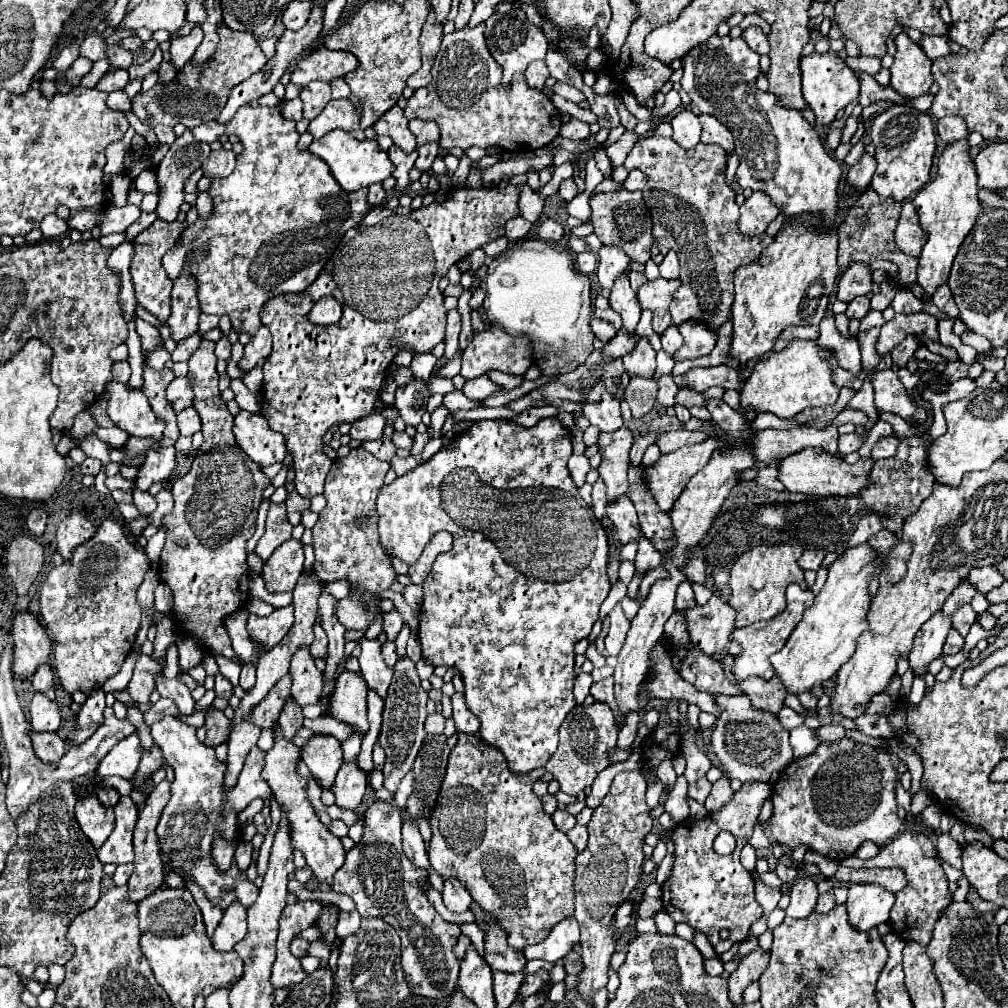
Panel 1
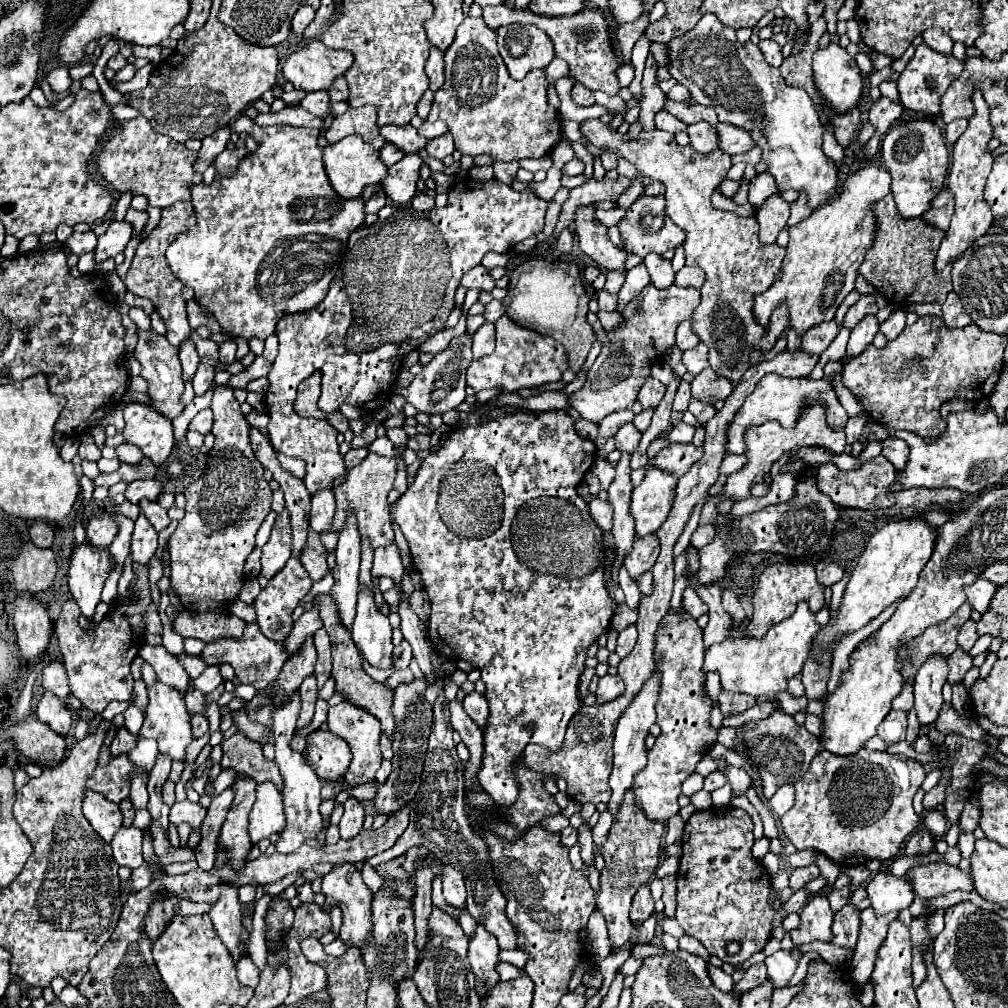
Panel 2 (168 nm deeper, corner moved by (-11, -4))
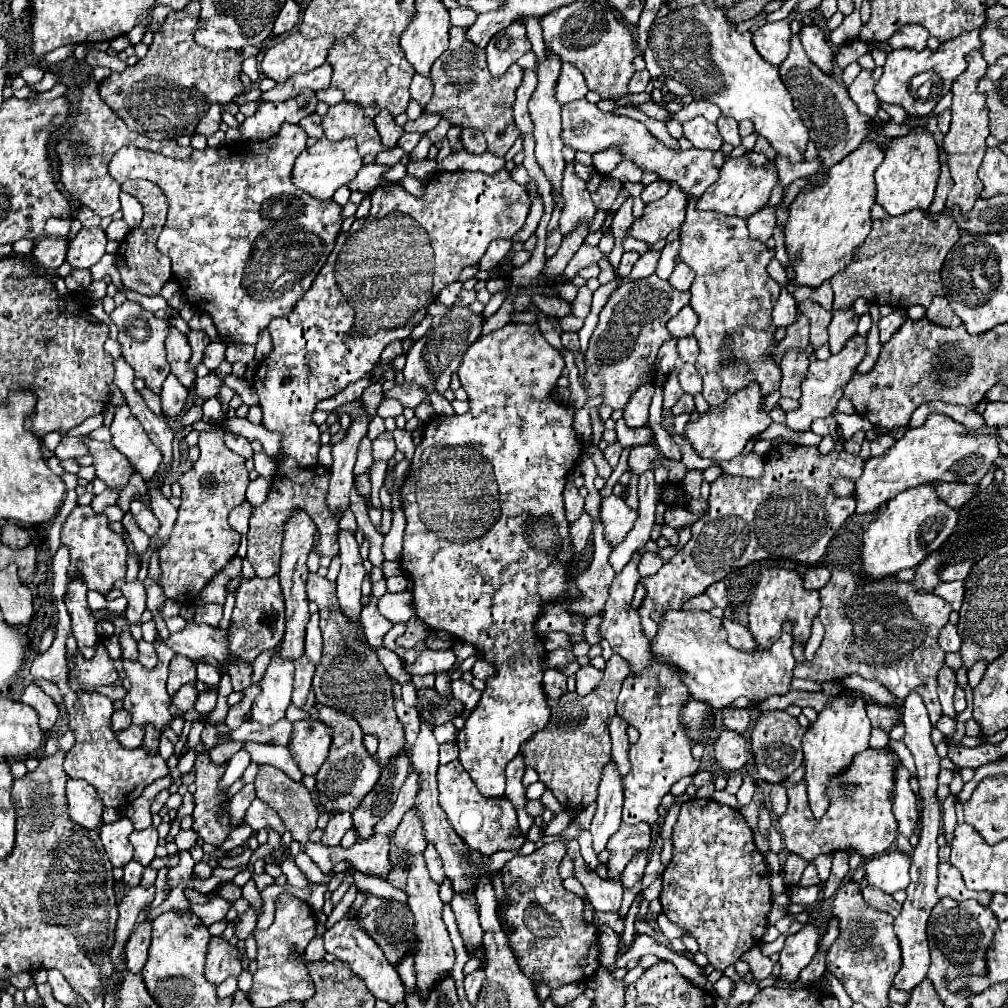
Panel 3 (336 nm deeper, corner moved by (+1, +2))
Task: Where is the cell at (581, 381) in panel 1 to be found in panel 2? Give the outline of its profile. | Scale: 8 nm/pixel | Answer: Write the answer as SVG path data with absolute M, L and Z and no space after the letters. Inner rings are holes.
M649 283L647 289L643 289L641 299L627 305L623 313L629 325L625 329L617 329L609 333L611 341L607 347L601 349L599 357L589 369L585 385L579 391L569 395L571 407L577 409L581 417L585 417L587 421L595 421L595 423L599 423L603 417L615 411L631 409L643 381L649 377L651 363L659 361L665 355L665 351L675 343L677 325L691 317L691 311L697 307L697 303L699 303L697 289L683 289L683 287L671 285L669 289L659 291ZM637 305L641 307L639 315L633 313Z

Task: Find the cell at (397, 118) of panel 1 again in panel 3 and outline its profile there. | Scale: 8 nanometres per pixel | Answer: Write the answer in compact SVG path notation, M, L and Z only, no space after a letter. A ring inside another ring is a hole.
M381 111L373 121L375 121L375 127L377 127L379 135L381 135L383 145L385 147L395 147L399 137L403 135L403 129L399 125L395 125L393 115L389 111Z

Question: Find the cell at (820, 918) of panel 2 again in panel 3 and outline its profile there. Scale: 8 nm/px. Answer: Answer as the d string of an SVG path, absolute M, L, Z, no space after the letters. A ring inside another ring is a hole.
M803 925L803 929L797 935L787 937L783 951L779 953L779 963L781 963L781 975L779 979L785 983L795 983L799 979L799 973L811 963L817 943L819 943L821 931L817 925Z

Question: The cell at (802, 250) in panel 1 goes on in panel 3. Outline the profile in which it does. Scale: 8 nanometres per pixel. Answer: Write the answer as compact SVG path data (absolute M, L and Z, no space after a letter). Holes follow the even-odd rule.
M867 139L829 169L823 185L809 185L791 203L789 221L785 225L785 249L797 273L797 285L819 287L851 263L855 247L861 245L871 231L871 207L875 195L873 173L881 161L881 143ZM797 251L801 251L801 259L795 257Z

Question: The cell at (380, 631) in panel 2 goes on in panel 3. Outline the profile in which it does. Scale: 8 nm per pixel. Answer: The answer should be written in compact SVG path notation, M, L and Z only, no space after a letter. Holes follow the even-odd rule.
M339 531L339 557L341 557L341 571L337 577L337 597L343 607L343 613L349 621L359 621L361 613L361 583L367 571L361 565L359 543L353 531Z

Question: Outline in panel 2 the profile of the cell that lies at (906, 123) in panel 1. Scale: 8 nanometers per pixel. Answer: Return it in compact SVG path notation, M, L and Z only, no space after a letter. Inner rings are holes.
M929 119L897 121L881 143L881 159L885 169L891 173L891 193L895 197L897 211L903 217L919 217L931 207L931 199L943 189L949 151L941 129Z

